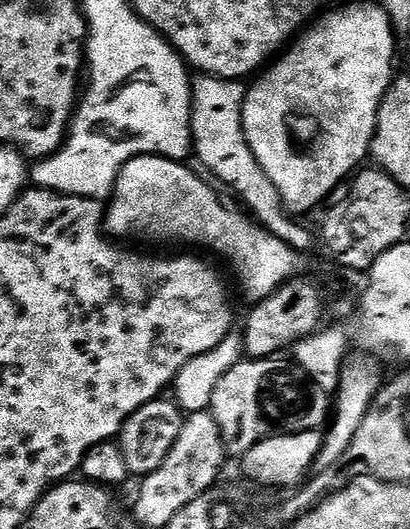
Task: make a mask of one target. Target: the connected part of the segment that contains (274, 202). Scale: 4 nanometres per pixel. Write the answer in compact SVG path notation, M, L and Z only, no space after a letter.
M201 73L192 80L191 86L195 155L211 169L218 184L226 183L245 202L244 210L264 230L270 231L275 237L288 240L289 235L296 233L297 227L289 223L290 216L281 202L279 189L275 189L271 177L263 173L263 165L259 165L255 153L251 153L251 145L243 129L241 105L245 103L246 84L236 79L221 79L217 75Z

